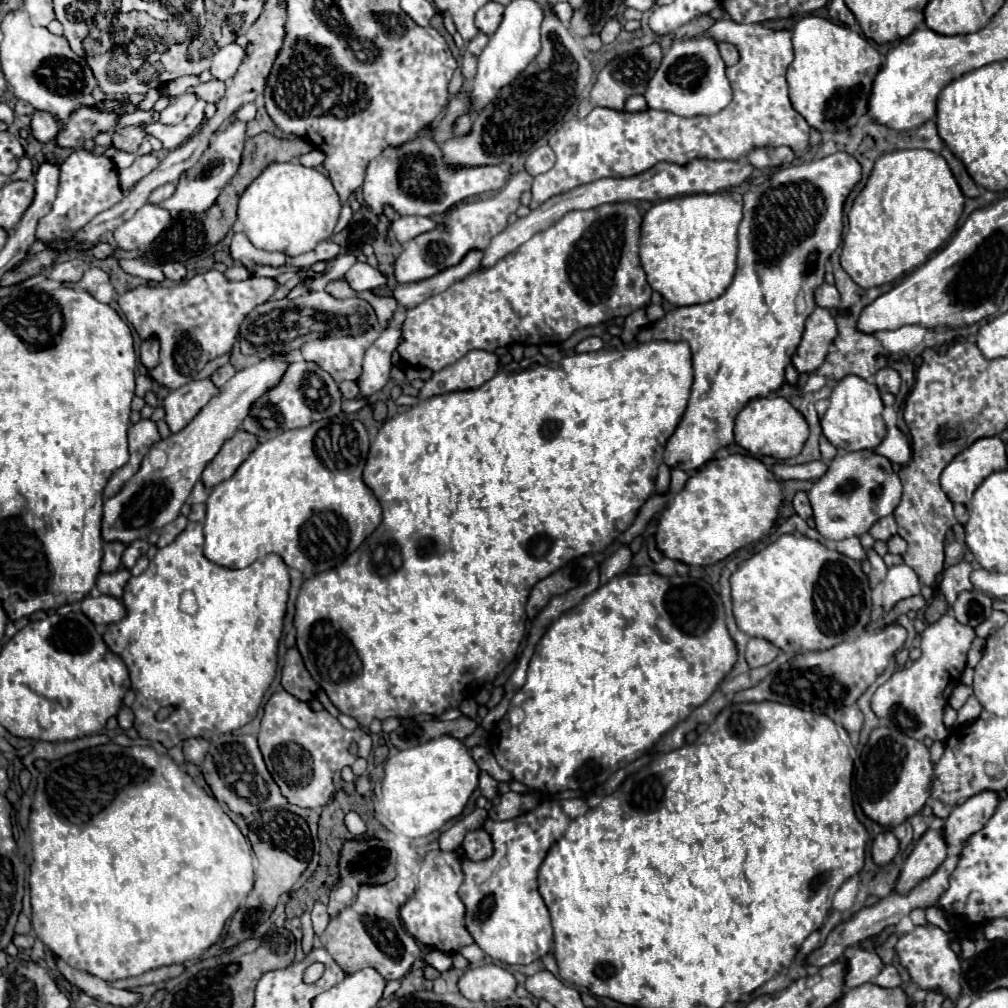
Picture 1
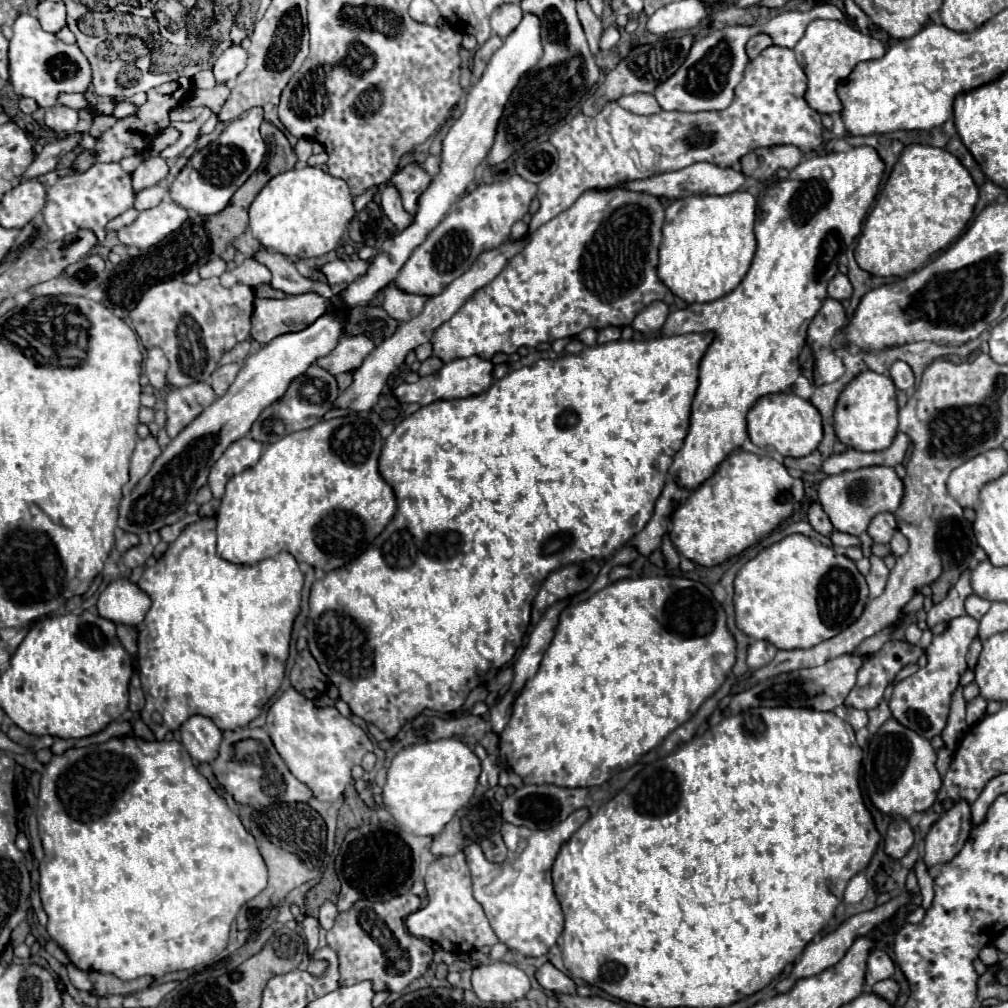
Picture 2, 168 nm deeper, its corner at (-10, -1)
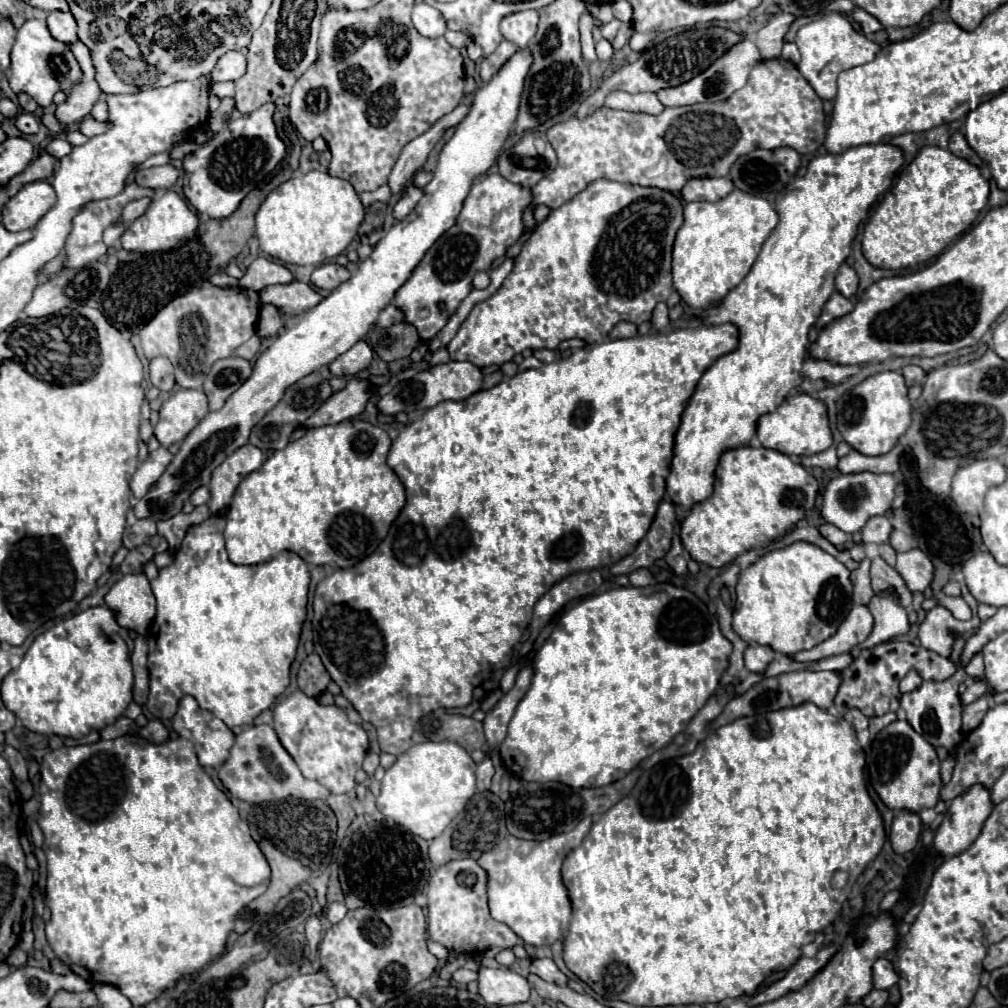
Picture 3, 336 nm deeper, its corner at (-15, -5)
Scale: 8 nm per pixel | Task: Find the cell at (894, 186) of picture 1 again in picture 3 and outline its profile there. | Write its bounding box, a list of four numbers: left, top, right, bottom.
[863,147,989,269]

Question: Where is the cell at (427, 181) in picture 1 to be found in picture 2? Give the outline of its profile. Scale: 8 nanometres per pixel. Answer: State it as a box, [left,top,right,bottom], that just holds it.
[386,161,432,215]

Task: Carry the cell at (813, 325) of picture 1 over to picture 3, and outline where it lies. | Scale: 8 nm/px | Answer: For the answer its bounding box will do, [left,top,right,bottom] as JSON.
[817,291,853,329]

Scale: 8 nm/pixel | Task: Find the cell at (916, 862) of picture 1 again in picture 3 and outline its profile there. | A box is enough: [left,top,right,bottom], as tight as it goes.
[935,783,991,857]

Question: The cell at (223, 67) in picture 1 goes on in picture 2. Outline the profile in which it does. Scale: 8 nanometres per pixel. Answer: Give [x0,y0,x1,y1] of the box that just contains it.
[212,45,246,83]

